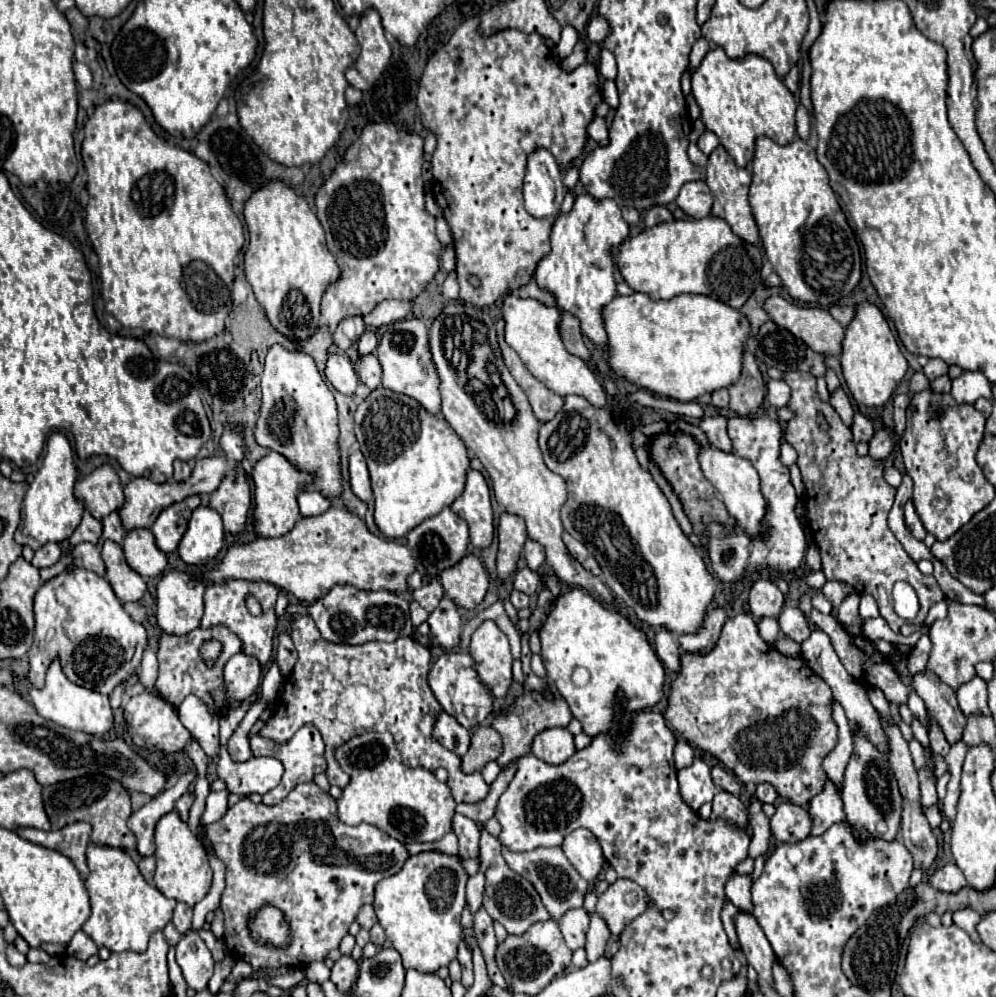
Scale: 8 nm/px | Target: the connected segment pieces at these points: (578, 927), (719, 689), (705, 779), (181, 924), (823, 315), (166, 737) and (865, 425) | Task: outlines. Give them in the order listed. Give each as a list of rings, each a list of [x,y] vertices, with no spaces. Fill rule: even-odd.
[[[570,908],[566,910],[566,914],[562,914],[562,918],[558,918],[558,926],[570,950],[578,950],[584,946],[588,922],[590,922],[590,916],[584,908]]]
[[[738,614],[726,620],[716,646],[708,654],[684,652],[680,656],[680,664],[682,668],[670,684],[668,706],[664,712],[666,724],[676,736],[716,756],[744,784],[772,784],[776,792],[792,804],[808,804],[810,798],[822,790],[826,780],[822,758],[836,744],[836,724],[832,722],[830,710],[832,692],[802,658],[788,658],[780,654],[774,646],[762,640],[750,614]],[[798,774],[800,794],[794,790]]]
[[[702,758],[682,770],[678,770],[678,784],[682,800],[696,812],[704,802],[710,802],[716,794],[716,786],[710,778],[710,766]]]
[[[178,902],[176,910],[174,910],[174,918],[172,918],[176,930],[180,934],[184,934],[186,930],[190,930],[190,920],[192,920],[192,908],[186,906],[186,904],[182,904],[182,902]]]
[[[770,296],[764,302],[770,320],[790,330],[796,338],[804,340],[814,352],[840,356],[840,342],[844,328],[824,308],[798,306],[782,296]]]
[[[142,692],[140,696],[134,696],[124,706],[124,718],[128,724],[128,732],[132,736],[132,742],[142,748],[156,748],[164,754],[182,752],[184,746],[192,740],[190,732],[180,724],[178,712],[174,706],[170,706],[164,698],[152,696],[150,692]]]
[[[854,412],[854,422],[852,422],[852,434],[854,434],[854,440],[860,442],[870,442],[872,434],[874,434],[874,426],[872,426],[872,420],[866,418],[864,414],[860,412]]]

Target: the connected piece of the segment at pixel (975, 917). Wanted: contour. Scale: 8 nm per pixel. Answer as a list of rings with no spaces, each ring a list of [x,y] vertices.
[[[958,910],[958,912],[954,912],[954,924],[960,926],[962,930],[966,930],[974,942],[980,942],[978,932],[976,932],[978,920],[980,920],[980,914],[974,914],[974,910]]]

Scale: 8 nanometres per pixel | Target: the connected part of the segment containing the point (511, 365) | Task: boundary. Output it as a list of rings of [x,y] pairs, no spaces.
[[[502,318],[496,320],[496,332],[498,332],[498,344],[500,344],[500,350],[502,350],[502,358],[504,358],[506,368],[510,370],[510,374],[514,376],[514,380],[518,382],[518,386],[528,396],[528,402],[530,402],[536,418],[540,422],[548,422],[562,408],[562,404],[564,404],[562,396],[554,394],[540,380],[536,380],[528,372],[528,368],[524,366],[524,362],[520,360],[520,356],[504,342],[504,320]]]

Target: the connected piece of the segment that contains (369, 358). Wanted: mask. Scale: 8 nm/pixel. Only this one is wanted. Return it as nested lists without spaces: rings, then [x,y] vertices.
[[[374,354],[360,356],[360,362],[358,362],[358,376],[360,376],[360,380],[362,380],[370,390],[378,388],[380,376],[382,376],[382,368],[380,368],[380,362],[376,360]]]

